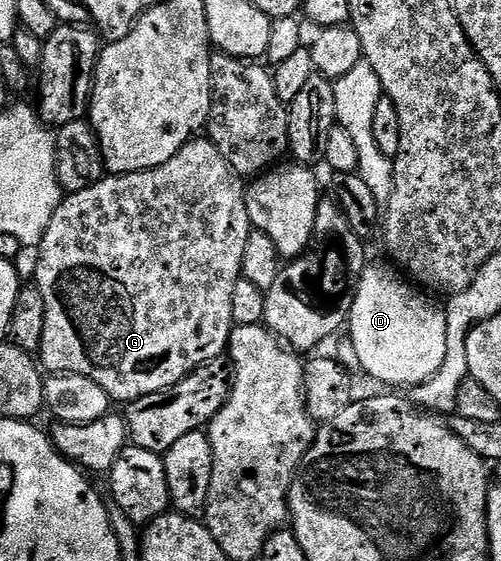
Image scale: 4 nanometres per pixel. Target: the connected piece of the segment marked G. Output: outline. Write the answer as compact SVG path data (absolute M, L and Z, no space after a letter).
M200 139L189 140L177 156L170 158L170 162L166 162L162 166L151 168L145 172L131 172L125 176L108 174L103 177L105 180L100 180L97 184L96 181L89 183L88 187L83 188L82 191L73 192L63 197L61 206L54 214L54 218L50 218L50 226L44 235L46 246L40 246L38 249L40 261L36 264L34 282L42 282L42 286L46 286L58 276L58 270L62 268L60 256L64 256L64 254L60 254L60 250L62 250L60 246L64 246L64 244L84 244L84 246L94 248L96 262L100 260L100 268L104 268L104 264L106 266L110 264L114 280L112 280L112 286L100 284L100 296L94 296L96 300L84 300L84 304L92 302L92 306L88 306L90 314L84 316L82 320L80 318L78 320L44 318L44 322L58 322L58 324L44 324L42 330L42 346L38 353L38 360L45 373L84 376L96 382L113 401L131 402L139 400L142 396L164 392L168 388L172 388L182 378L186 378L189 372L225 355L228 339L234 327L230 301L234 298L234 286L242 279L242 254L246 254L246 242L254 229L246 210L245 181L231 169L210 139Z

